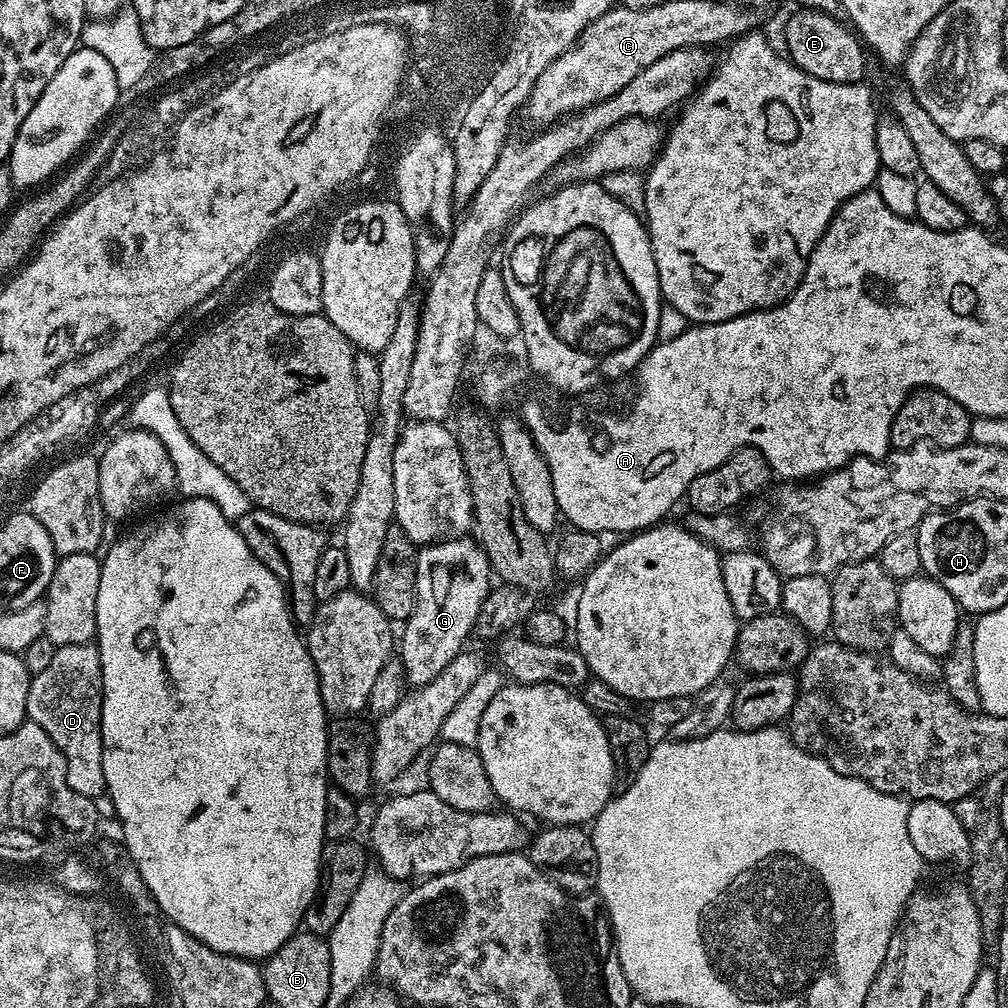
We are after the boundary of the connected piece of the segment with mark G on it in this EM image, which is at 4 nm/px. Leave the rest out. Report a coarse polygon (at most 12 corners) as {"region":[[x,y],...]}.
{"region":[[472,538],[417,551],[398,636],[409,685],[465,647],[494,573]]}

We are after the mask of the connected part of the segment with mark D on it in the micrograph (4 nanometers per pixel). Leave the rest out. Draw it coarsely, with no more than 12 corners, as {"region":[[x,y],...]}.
{"region":[[57,648],[28,682],[27,719],[50,734],[66,782],[106,792],[102,652]]}

